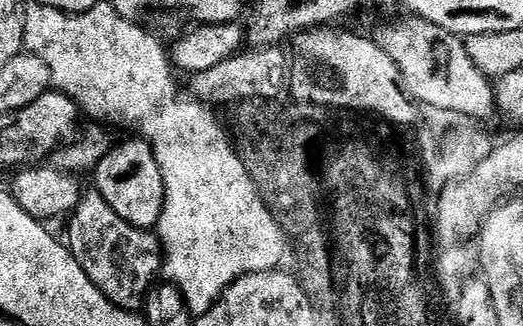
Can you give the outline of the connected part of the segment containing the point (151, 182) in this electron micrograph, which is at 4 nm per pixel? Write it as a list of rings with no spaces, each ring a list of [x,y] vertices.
[[[142,139],[127,141],[124,145],[116,144],[101,159],[101,163],[93,171],[94,188],[125,219],[125,223],[133,223],[138,229],[154,230],[163,214],[165,203],[165,183],[163,172],[155,158],[155,151]]]

